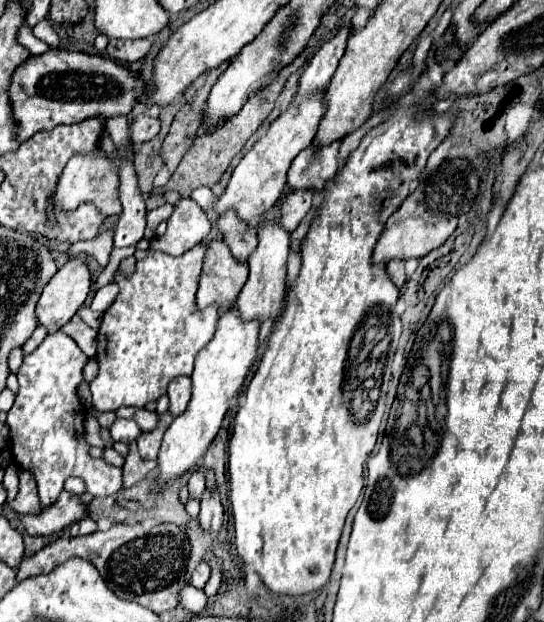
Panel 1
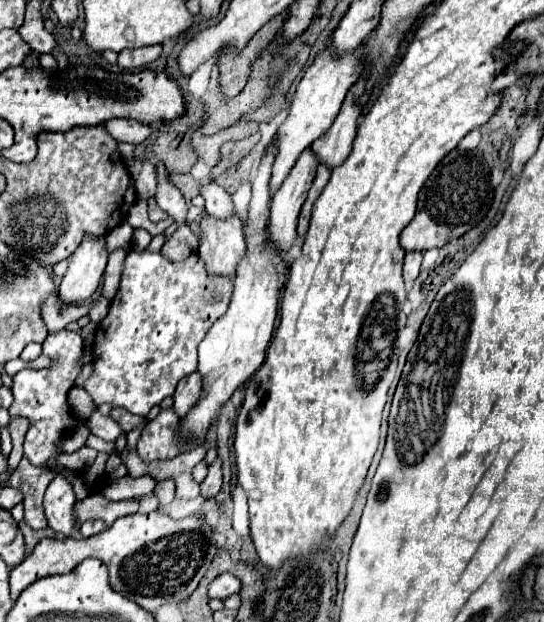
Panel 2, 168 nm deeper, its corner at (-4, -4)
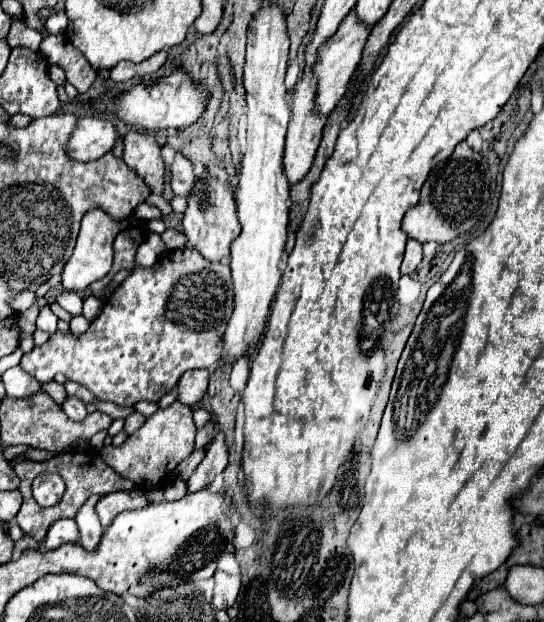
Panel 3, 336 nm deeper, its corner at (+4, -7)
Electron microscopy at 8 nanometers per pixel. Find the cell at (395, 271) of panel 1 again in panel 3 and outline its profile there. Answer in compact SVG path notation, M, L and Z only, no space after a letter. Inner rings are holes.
M407 240L405 258L401 264L401 274L411 274L419 266L421 258L423 258L423 246L417 240Z

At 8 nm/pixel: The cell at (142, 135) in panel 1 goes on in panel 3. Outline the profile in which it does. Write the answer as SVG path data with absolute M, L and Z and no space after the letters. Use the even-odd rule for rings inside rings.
M85 116L77 120L73 136L67 142L67 156L77 162L91 162L111 152L119 132L103 116Z

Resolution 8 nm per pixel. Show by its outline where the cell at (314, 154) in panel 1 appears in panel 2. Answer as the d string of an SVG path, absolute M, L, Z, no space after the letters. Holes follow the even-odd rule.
M361 79L349 89L341 105L341 111L333 121L333 125L329 127L329 131L325 131L325 135L321 135L311 145L313 155L319 159L319 163L327 165L329 169L335 169L337 165L341 165L351 153L351 143L357 133L357 117L361 113L361 107L357 105L357 101L363 95L363 87L365 87L365 81Z

